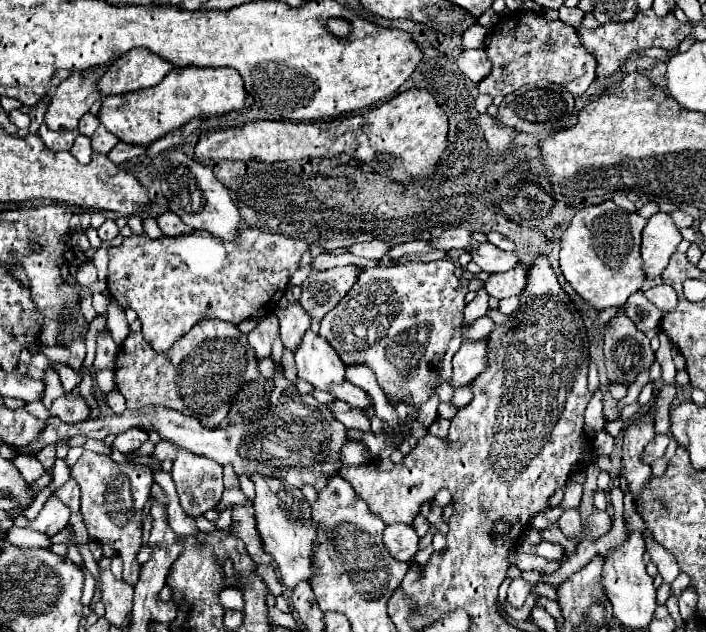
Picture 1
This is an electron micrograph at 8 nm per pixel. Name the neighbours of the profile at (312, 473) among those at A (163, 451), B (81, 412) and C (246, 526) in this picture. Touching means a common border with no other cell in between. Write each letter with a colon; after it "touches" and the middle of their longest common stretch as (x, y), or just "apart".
A: touches (171, 442)
B: touches (68, 422)
C: apart

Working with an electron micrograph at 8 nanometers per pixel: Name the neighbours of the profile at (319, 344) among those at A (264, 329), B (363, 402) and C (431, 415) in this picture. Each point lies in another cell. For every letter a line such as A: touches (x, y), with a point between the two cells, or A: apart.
A: apart
B: touches (337, 384)
C: apart

